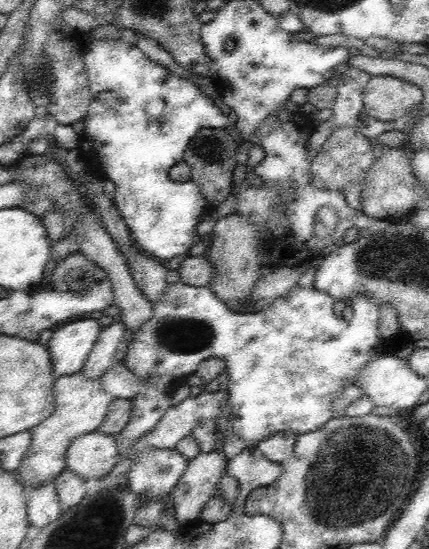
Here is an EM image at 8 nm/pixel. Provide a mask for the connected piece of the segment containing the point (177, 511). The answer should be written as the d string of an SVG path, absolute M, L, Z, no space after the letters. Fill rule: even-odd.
M224 449L200 452L186 466L176 487L168 494L172 515L181 526L198 521L206 502L215 494L228 463Z

